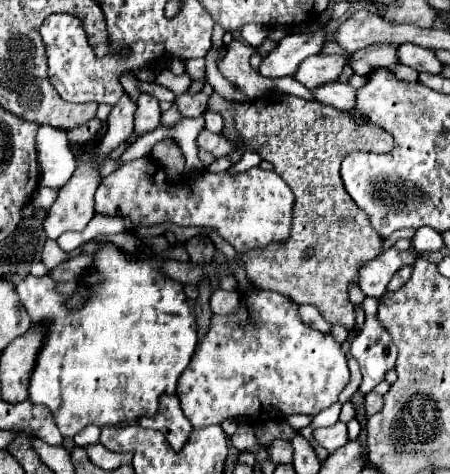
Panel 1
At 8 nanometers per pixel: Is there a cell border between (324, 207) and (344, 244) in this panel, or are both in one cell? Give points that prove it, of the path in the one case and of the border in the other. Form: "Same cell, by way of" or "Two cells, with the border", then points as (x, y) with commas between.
Same cell, by way of (336, 218), (347, 237)

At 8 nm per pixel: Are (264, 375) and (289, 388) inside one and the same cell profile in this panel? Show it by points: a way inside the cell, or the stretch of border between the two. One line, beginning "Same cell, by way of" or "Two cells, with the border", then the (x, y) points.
Same cell, by way of (276, 384)

